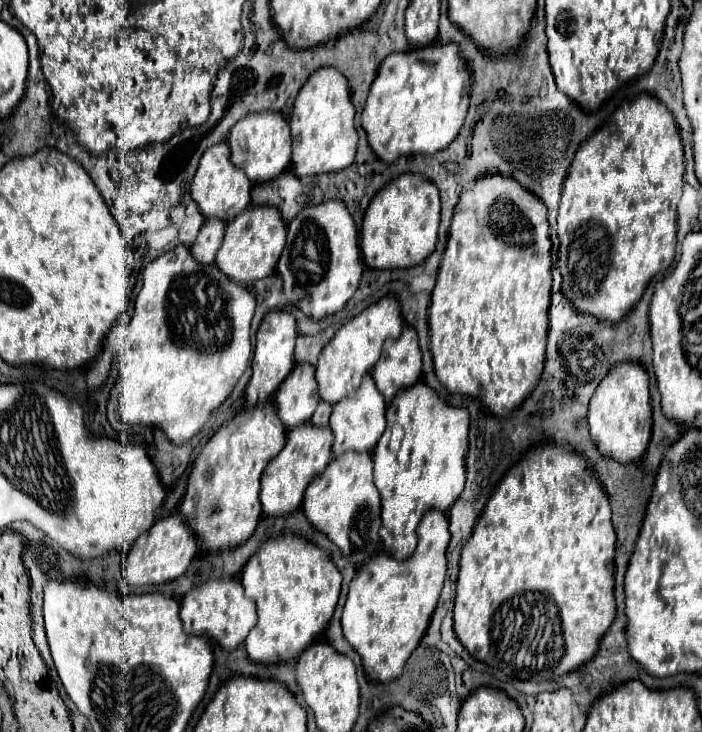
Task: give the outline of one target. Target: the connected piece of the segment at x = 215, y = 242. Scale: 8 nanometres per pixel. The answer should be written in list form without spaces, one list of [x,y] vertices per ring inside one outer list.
[[[204,221],[200,235],[196,239],[196,243],[190,247],[190,253],[196,261],[200,261],[200,265],[212,265],[216,251],[222,245],[222,237],[224,237],[224,221]]]

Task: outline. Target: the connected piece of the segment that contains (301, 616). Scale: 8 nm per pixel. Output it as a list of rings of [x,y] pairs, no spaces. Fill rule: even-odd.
[[[280,537],[280,541],[268,541],[268,545],[260,547],[260,553],[256,553],[256,557],[252,557],[252,561],[248,561],[244,567],[240,581],[244,585],[246,597],[254,599],[258,605],[258,623],[252,627],[244,641],[246,653],[252,663],[274,665],[298,659],[300,653],[326,631],[338,603],[342,575],[330,561],[328,553],[320,547],[300,537]]]

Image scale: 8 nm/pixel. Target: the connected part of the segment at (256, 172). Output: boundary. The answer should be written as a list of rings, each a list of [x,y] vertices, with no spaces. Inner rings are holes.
[[[248,113],[248,117],[242,117],[232,127],[226,143],[230,147],[232,163],[242,169],[252,183],[272,181],[290,167],[292,137],[288,121],[280,113]]]

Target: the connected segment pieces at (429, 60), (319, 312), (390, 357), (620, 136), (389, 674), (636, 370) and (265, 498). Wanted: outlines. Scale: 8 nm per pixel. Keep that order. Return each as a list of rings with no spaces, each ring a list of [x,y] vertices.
[[[430,45],[424,49],[394,53],[380,65],[380,73],[372,83],[366,107],[362,111],[362,127],[368,133],[370,149],[384,163],[394,163],[402,155],[418,155],[418,153],[438,153],[446,149],[456,137],[464,123],[470,99],[470,71],[460,61],[456,53],[456,45]]]
[[[326,201],[320,205],[312,205],[304,211],[300,211],[290,223],[288,223],[288,241],[284,247],[284,253],[278,261],[278,275],[284,283],[284,295],[290,305],[300,307],[306,317],[312,319],[324,319],[328,315],[338,313],[348,299],[354,295],[354,291],[360,285],[360,277],[364,271],[360,247],[358,247],[358,229],[348,213],[346,205],[342,201]]]
[[[410,327],[404,329],[400,339],[392,341],[392,345],[384,345],[384,353],[372,369],[376,387],[384,395],[386,403],[394,399],[398,389],[412,387],[420,379],[420,373],[422,353],[418,347],[418,335]]]
[[[648,93],[618,107],[612,123],[618,131],[596,131],[580,145],[564,181],[558,209],[558,269],[562,273],[562,293],[578,313],[616,323],[634,309],[648,281],[674,261],[676,205],[684,187],[684,153],[672,113]]]
[[[436,511],[426,513],[424,521],[420,521],[418,547],[412,557],[396,561],[380,553],[364,563],[352,579],[342,613],[342,629],[346,641],[360,655],[362,667],[370,679],[388,683],[400,677],[410,653],[426,635],[446,575],[448,543],[450,531],[446,515]]]
[[[620,363],[600,381],[590,401],[588,413],[590,437],[598,447],[598,453],[618,463],[640,461],[652,435],[652,405],[648,389],[648,373],[640,363]]]
[[[308,423],[308,425],[298,425],[296,429],[290,429],[284,449],[266,465],[262,473],[260,501],[262,501],[264,515],[286,517],[302,505],[306,487],[316,475],[322,475],[322,471],[332,459],[332,441],[334,441],[334,435],[328,427],[316,429],[312,423]]]

